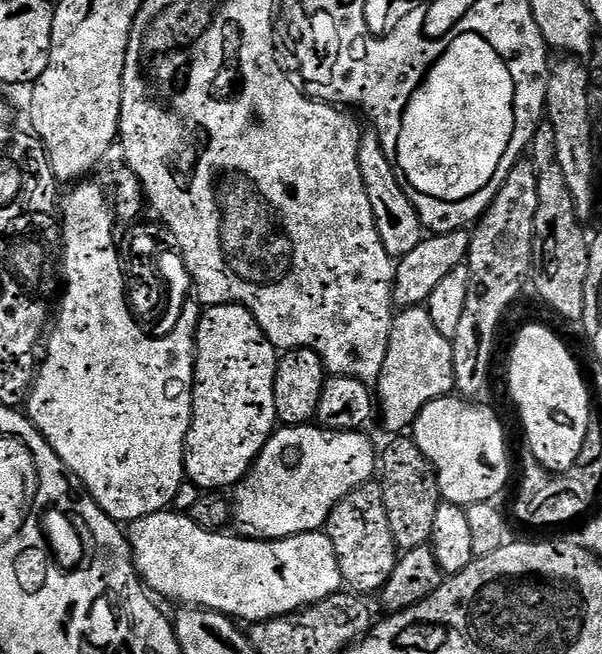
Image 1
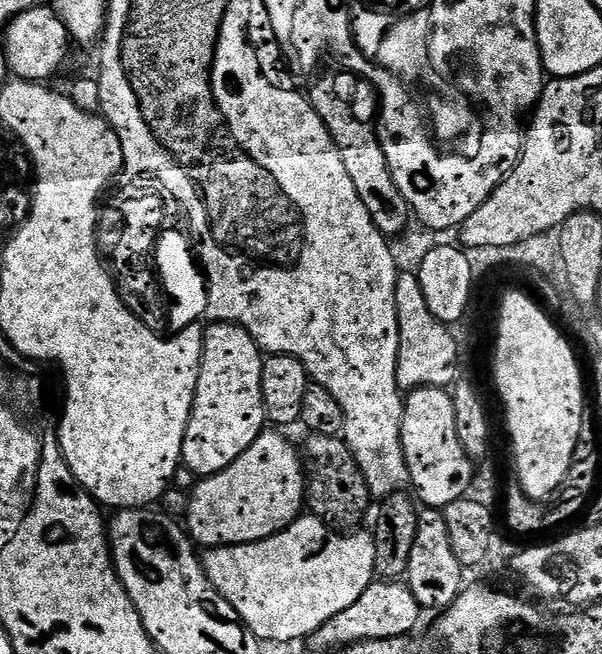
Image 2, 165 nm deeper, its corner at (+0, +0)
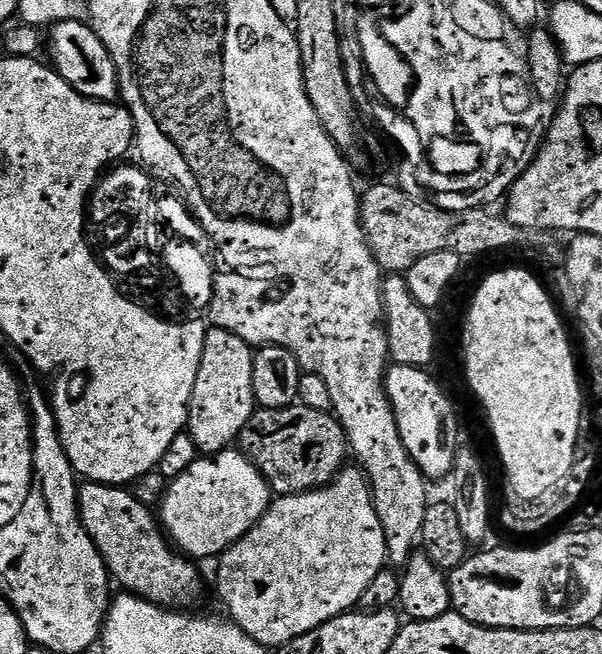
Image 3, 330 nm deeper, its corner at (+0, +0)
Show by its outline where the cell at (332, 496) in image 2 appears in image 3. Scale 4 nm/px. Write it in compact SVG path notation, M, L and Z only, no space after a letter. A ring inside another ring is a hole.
M299 402L278 410L257 407L240 432L238 448L264 475L264 481L277 497L325 488L345 467L344 459L350 456L348 435L335 415L310 410L310 406Z

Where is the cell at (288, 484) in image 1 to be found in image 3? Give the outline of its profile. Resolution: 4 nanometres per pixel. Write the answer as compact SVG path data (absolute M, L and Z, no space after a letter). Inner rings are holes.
M225 450L196 459L200 460L194 461L169 486L160 512L158 508L158 516L169 541L183 555L189 558L197 558L196 556L213 556L216 558L231 548L233 544L238 543L264 517L269 504L274 499L274 493L269 488L268 483L264 481L264 475L239 450Z

